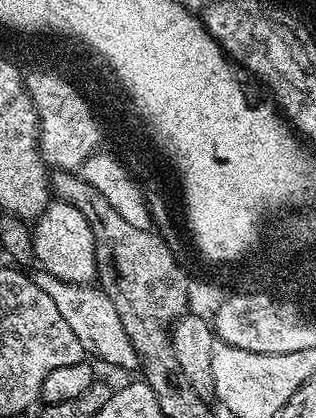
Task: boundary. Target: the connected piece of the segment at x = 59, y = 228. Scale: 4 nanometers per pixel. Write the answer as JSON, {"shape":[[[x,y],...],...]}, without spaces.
{"shape":[[[55,199],[33,221],[32,231],[34,259],[40,265],[41,271],[51,272],[53,276],[69,284],[93,285],[95,283],[98,263],[92,226],[75,204],[70,204],[67,200]]]}

